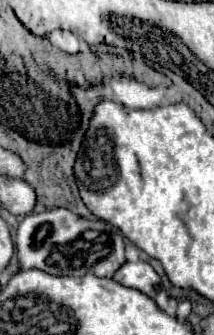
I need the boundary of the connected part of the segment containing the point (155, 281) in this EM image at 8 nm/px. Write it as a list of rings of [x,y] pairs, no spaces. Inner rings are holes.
[[[126,262],[116,274],[114,280],[128,286],[128,288],[136,288],[140,292],[144,292],[146,296],[150,296],[152,300],[156,300],[156,304],[162,310],[168,310],[168,292],[162,288],[160,284],[160,276],[154,272],[154,268],[148,262]]]

